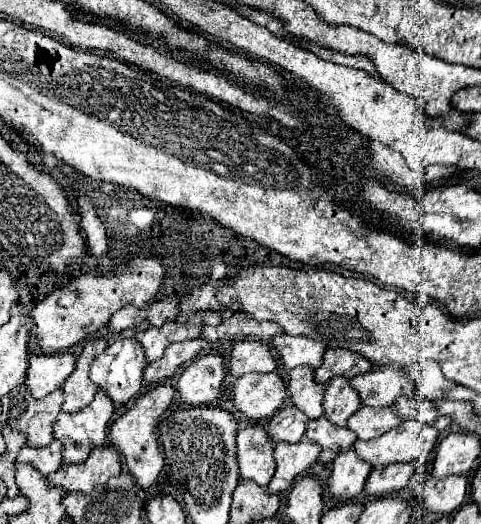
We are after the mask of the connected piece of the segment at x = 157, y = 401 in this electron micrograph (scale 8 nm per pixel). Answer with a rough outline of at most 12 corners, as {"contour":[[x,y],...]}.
{"contour":[[153,386],[111,426],[111,442],[143,490],[163,468],[157,426],[173,404]]}

